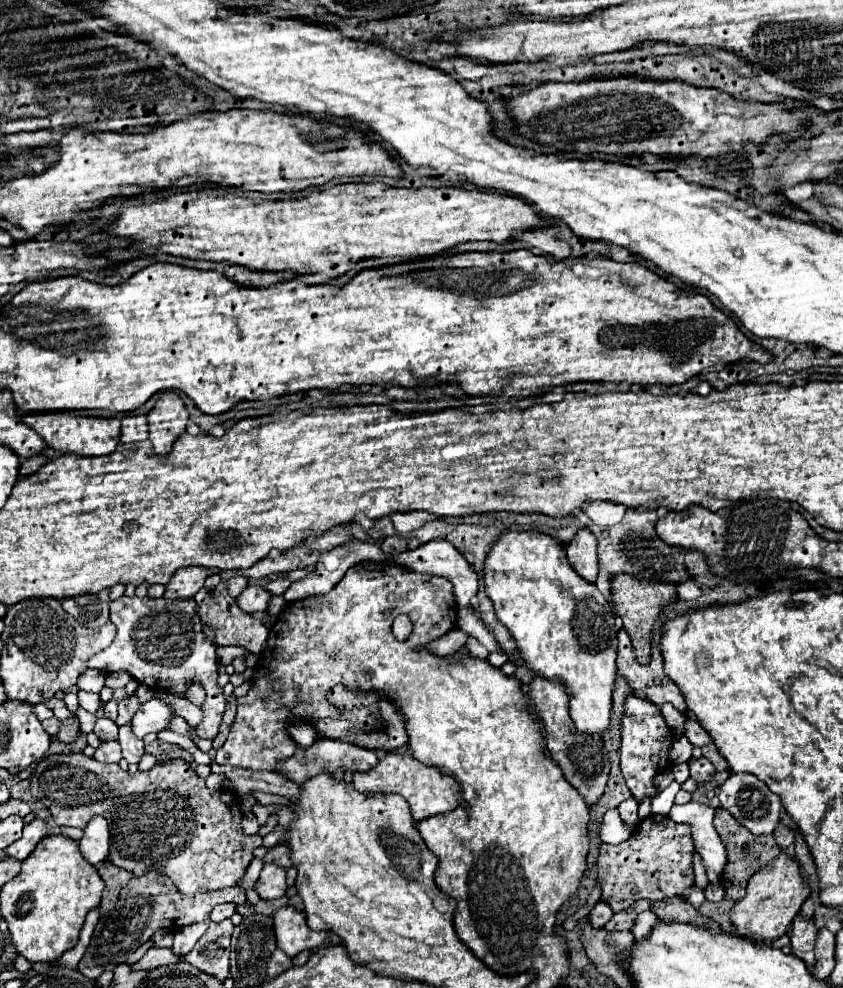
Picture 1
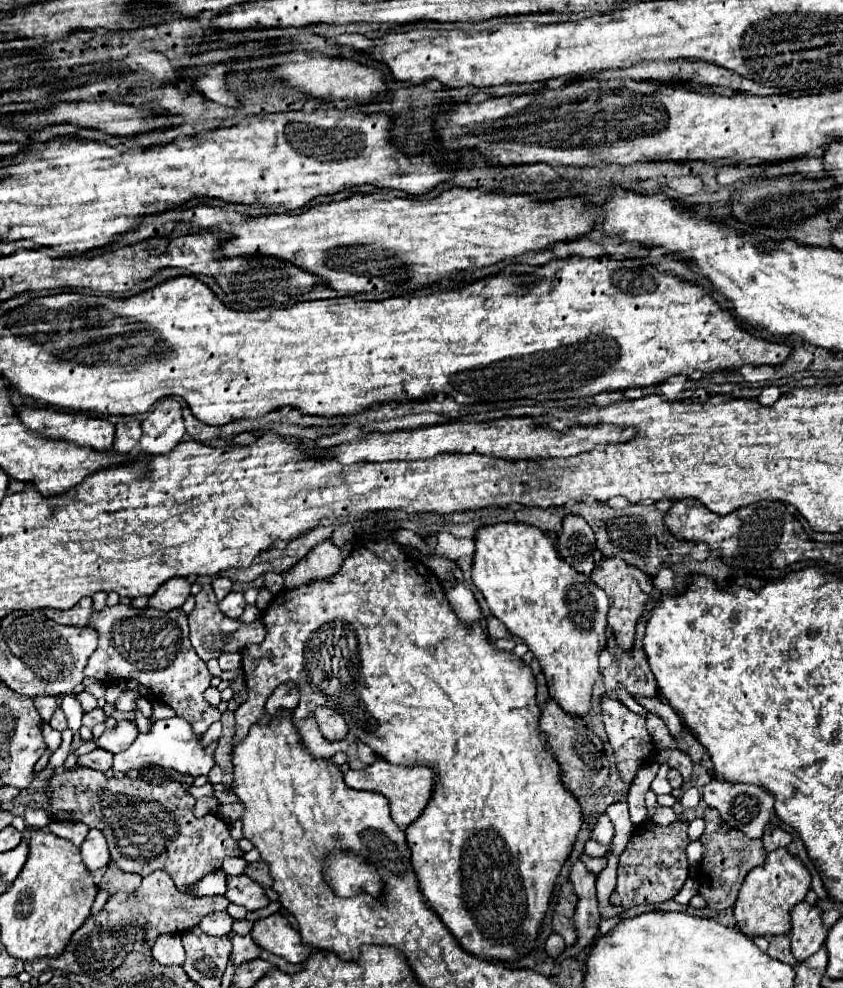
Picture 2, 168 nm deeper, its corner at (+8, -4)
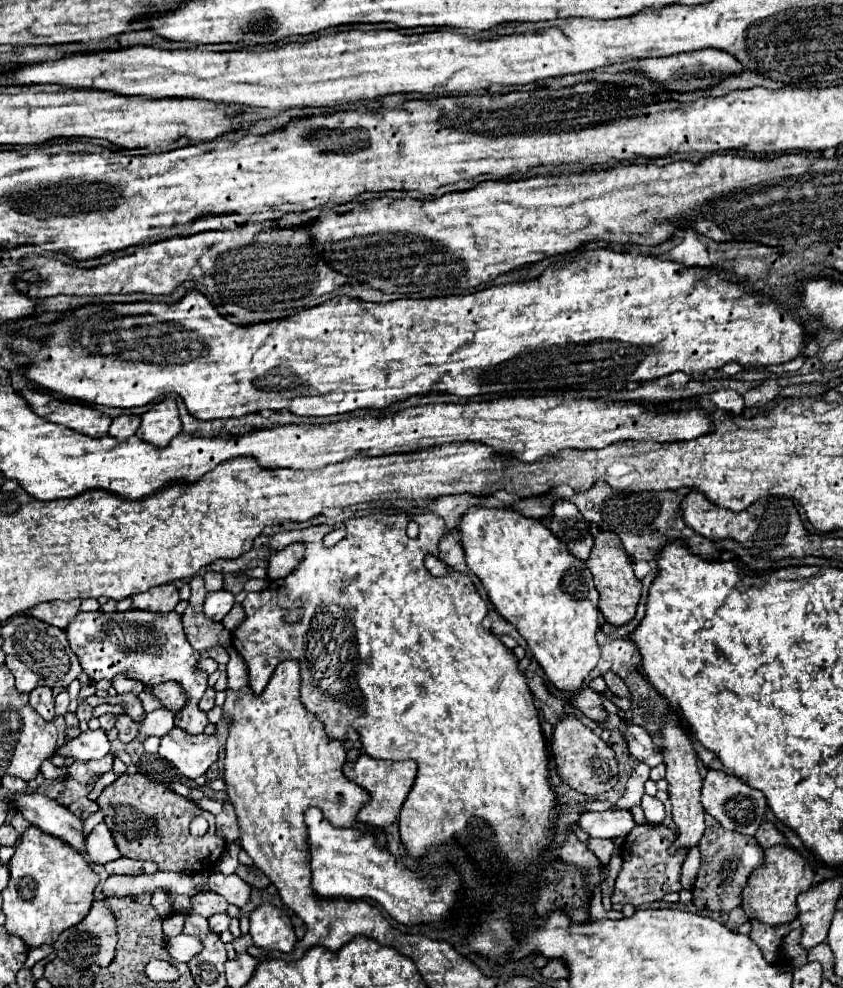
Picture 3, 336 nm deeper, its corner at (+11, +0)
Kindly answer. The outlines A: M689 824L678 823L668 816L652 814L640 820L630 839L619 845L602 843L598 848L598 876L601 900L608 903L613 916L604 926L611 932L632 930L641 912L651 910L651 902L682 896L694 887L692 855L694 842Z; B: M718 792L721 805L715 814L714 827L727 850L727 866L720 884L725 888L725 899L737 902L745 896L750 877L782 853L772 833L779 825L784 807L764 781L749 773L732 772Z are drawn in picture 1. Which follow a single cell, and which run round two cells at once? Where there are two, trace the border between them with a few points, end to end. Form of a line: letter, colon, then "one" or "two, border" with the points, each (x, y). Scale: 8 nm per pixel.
A: two, border (651, 901), (639, 899), (629, 908), (614, 914)
B: two, border (720, 806), (753, 834), (771, 834)

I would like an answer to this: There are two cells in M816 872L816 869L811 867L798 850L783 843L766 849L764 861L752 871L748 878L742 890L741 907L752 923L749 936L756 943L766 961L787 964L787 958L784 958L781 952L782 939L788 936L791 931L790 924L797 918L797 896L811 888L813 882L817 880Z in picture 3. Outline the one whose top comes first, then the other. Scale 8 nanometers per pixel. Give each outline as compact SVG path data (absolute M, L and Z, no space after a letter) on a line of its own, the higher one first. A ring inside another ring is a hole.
M787 843L774 845L764 851L764 861L752 871L742 890L741 907L750 921L765 925L789 925L797 918L796 898L805 893L817 880L816 869L811 867L798 850Z
M751 921L752 930L749 934L750 938L766 961L770 963L787 964L787 958L784 958L781 952L781 943L784 936L788 936L791 931L789 925L765 925L760 921Z

